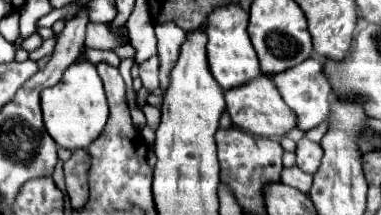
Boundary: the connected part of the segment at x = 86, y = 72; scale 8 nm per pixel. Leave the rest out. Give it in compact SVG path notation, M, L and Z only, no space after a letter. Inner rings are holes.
M85 59L67 67L63 79L55 87L49 87L41 93L41 109L45 129L57 145L65 149L83 149L87 143L91 143L91 139L97 139L99 131L103 131L109 119L109 107L95 65Z

